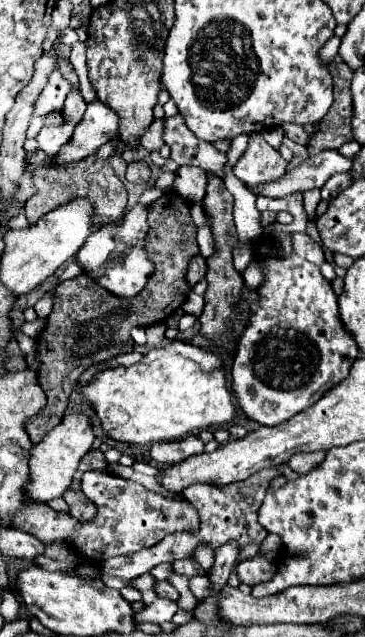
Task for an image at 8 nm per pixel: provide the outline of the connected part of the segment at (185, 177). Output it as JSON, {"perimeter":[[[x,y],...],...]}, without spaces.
{"perimeter":[[[182,166],[175,174],[172,190],[190,203],[201,203],[206,194],[207,173],[199,167]]]}

